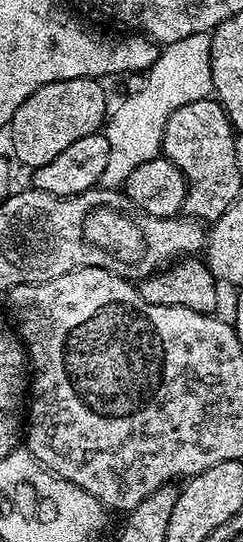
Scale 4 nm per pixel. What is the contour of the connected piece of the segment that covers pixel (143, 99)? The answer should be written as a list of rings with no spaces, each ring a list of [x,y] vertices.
[[[203,32],[165,45],[159,58],[148,69],[143,86],[109,113],[104,127],[109,143],[109,159],[106,162],[106,170],[102,172],[99,187],[121,189],[138,166],[161,153],[165,126],[170,114],[189,102],[206,100],[213,95],[211,41],[211,35]]]

